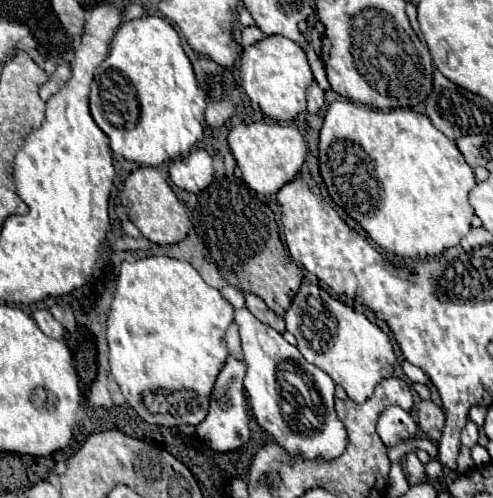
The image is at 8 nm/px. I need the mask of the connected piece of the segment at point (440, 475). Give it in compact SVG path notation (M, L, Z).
M431 460L431 462L425 466L425 470L427 470L427 476L429 476L431 480L435 480L435 482L443 482L443 480L445 480L443 466L441 466L437 460Z

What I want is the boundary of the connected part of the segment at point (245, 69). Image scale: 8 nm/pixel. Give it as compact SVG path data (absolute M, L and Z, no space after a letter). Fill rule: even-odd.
M273 34L249 48L243 48L239 70L241 86L245 88L247 96L261 106L263 114L275 120L293 120L299 112L305 110L305 92L313 82L313 72L303 48L293 40L281 34Z

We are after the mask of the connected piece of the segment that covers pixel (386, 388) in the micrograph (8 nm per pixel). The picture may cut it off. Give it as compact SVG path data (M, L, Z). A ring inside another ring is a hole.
M389 378L389 380L383 380L377 388L377 398L381 400L387 400L389 404L397 404L401 406L403 410L411 410L413 408L413 394L411 394L411 388L405 380L399 380L399 378Z

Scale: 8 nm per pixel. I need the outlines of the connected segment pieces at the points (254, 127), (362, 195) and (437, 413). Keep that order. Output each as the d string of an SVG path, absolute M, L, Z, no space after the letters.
M239 124L229 130L227 142L237 162L237 168L243 174L243 182L257 194L265 196L277 194L287 182L291 182L299 174L307 156L307 146L299 130L285 124Z
M351 100L331 102L319 132L319 172L331 200L341 206L377 246L393 256L425 260L457 246L461 238L469 234L473 208L467 196L475 186L475 174L457 144L437 130L423 114L405 108L379 112L377 108L353 104Z
M421 400L417 416L419 416L419 428L431 440L439 440L441 438L441 430L445 426L445 412L443 412L443 408L437 406L433 400Z

